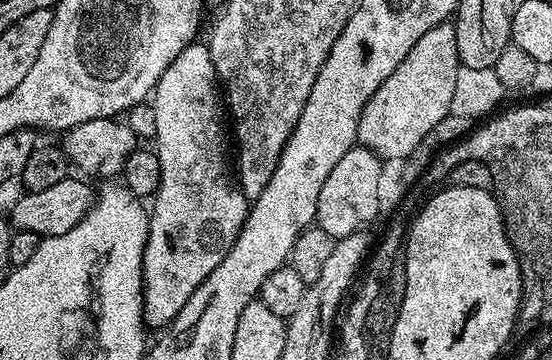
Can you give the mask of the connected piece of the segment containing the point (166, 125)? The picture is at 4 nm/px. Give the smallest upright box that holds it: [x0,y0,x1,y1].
[143,40,251,328]

